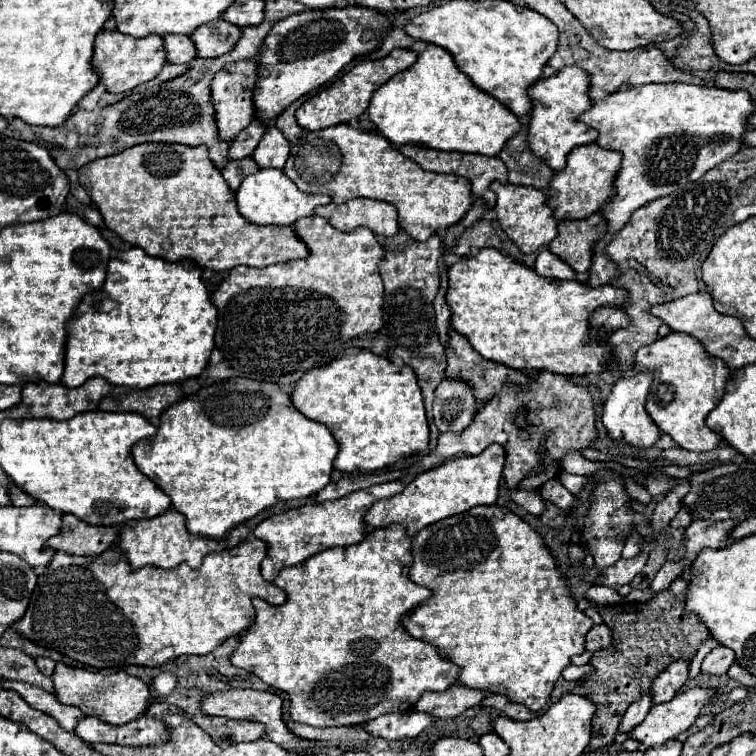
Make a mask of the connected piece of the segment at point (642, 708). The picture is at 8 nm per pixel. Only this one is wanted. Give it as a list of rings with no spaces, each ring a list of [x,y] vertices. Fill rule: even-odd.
[[[648,691],[646,695],[642,695],[638,701],[634,701],[634,703],[628,707],[628,711],[626,711],[626,715],[624,715],[622,725],[620,725],[618,731],[620,731],[620,733],[632,731],[638,723],[644,721],[644,717],[646,717],[648,711],[650,711],[650,707],[652,707],[652,693]]]

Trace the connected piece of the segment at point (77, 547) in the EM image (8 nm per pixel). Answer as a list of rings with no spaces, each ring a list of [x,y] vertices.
[[[64,513],[62,515],[62,529],[58,535],[48,539],[52,551],[64,551],[68,555],[82,555],[82,557],[96,557],[98,553],[106,551],[118,537],[118,527],[102,527],[102,525],[88,525],[86,521]]]

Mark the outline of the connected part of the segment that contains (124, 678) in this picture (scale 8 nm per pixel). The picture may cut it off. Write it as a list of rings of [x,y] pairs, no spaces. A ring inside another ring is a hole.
[[[62,661],[56,663],[56,669],[52,673],[52,681],[54,681],[54,691],[60,703],[64,705],[74,705],[78,709],[82,709],[84,715],[92,715],[98,717],[100,721],[106,721],[110,725],[124,725],[136,717],[140,717],[148,703],[150,703],[150,689],[148,685],[138,679],[132,677],[128,673],[94,673],[88,671],[84,667],[70,667]]]

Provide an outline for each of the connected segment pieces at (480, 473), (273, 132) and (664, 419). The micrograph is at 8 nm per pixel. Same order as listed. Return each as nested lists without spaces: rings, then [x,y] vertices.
[[[492,445],[486,447],[480,455],[458,457],[440,467],[424,471],[416,475],[416,479],[408,483],[402,493],[374,503],[366,513],[366,523],[372,527],[388,527],[392,523],[400,523],[406,527],[408,535],[416,535],[424,527],[442,521],[446,517],[464,513],[476,505],[492,505],[498,499],[498,487],[504,463],[506,463],[506,449],[502,445]]]
[[[270,125],[254,151],[254,161],[258,163],[260,169],[268,169],[268,167],[282,169],[288,155],[290,155],[288,139],[284,137],[284,133],[278,127]]]
[[[670,333],[652,345],[638,349],[634,369],[646,369],[654,375],[646,411],[680,447],[688,451],[710,451],[720,445],[722,437],[708,429],[706,415],[720,403],[726,383],[730,381],[730,369],[722,359],[708,355],[704,345],[688,333]]]

